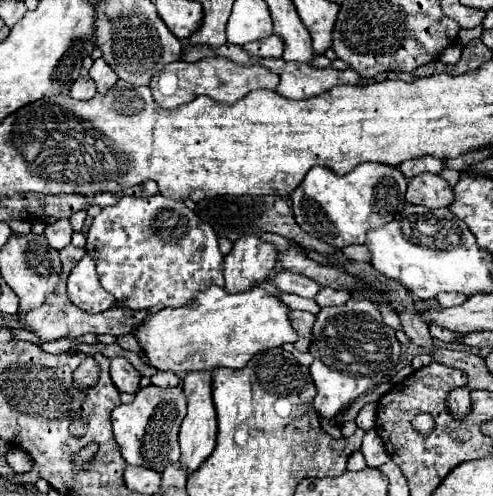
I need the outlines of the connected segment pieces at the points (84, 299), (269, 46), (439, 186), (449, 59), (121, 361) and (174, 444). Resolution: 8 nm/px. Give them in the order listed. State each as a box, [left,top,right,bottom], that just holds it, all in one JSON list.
[[67,256,115,314],[243,36,283,58],[405,172,453,208],[441,42,461,64],[111,358,141,394],[113,386,185,472]]

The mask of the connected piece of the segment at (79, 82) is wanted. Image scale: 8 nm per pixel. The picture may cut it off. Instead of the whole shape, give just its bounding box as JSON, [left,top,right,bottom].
[69,76,97,100]

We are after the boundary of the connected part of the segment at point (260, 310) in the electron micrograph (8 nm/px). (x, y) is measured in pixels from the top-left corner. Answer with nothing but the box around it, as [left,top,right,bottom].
[135,286,297,374]

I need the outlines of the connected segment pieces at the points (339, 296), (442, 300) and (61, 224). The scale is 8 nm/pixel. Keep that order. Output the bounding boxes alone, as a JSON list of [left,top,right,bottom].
[[315,288,351,306],[437,294,469,306],[43,218,73,250]]

